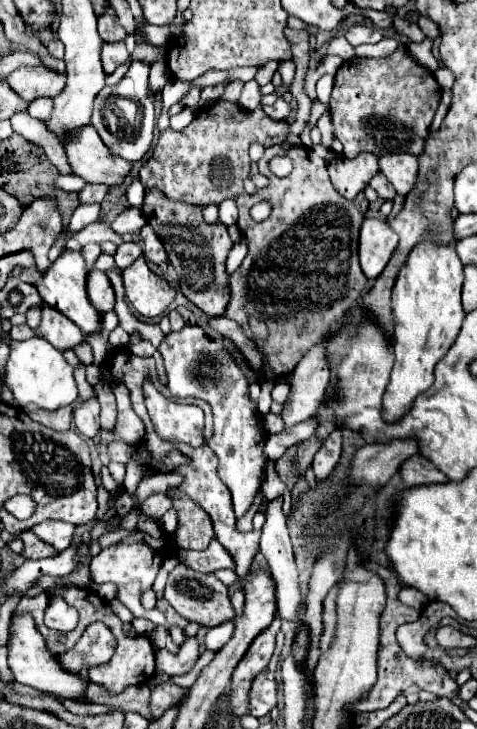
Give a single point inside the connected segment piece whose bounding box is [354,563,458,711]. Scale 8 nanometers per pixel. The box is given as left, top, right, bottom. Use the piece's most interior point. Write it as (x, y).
(396, 671)

